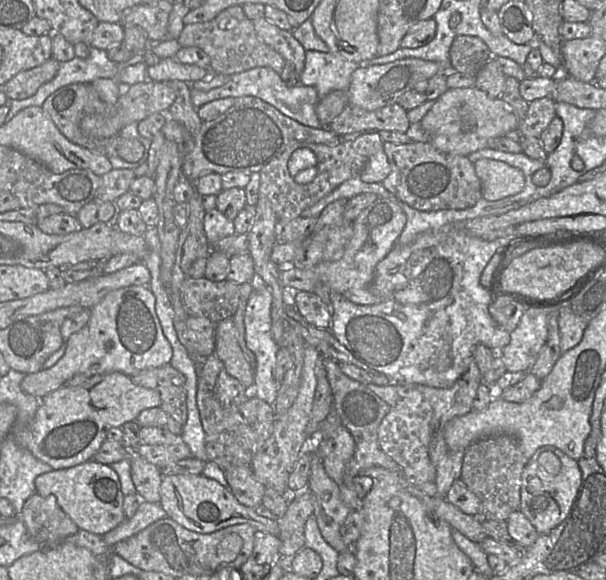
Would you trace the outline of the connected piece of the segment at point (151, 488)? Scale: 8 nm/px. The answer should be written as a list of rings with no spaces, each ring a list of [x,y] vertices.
[[[129,452],[129,457],[136,494],[144,502],[159,503],[159,489],[163,478],[161,469],[133,452]]]

